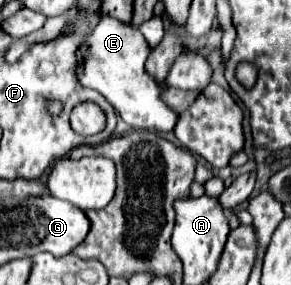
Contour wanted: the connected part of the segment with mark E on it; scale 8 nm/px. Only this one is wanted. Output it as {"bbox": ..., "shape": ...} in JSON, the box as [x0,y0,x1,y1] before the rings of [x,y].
{"bbox":[75,17,177,133],"shape":[[[101,17],[97,27],[83,37],[83,45],[83,61],[75,69],[81,87],[99,91],[121,115],[121,119],[135,129],[161,133],[173,131],[177,115],[159,99],[161,87],[153,81],[153,77],[145,73],[145,59],[151,49],[147,47],[139,29],[111,17]]]}

